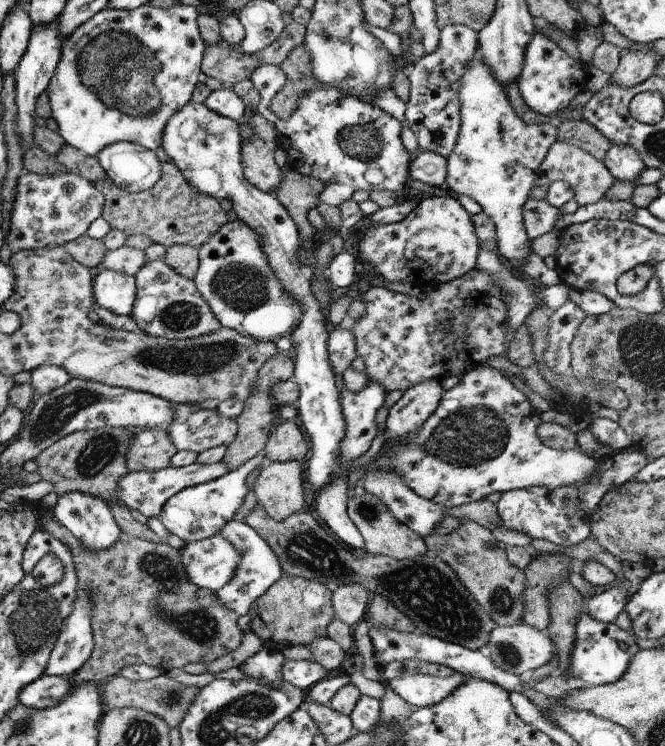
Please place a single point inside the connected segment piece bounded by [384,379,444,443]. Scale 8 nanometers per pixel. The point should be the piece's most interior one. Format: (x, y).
(417, 403)

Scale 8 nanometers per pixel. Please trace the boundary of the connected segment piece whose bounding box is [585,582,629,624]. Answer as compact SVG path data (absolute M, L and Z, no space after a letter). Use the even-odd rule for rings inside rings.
M629 582L625 587L609 588L599 595L593 595L587 602L586 614L602 624L615 623L617 615L624 610L628 588Z

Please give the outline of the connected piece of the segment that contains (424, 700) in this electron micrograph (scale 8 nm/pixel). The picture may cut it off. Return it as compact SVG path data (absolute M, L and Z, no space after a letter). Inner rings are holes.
M457 672L446 678L405 674L388 681L387 686L412 709L419 709L437 704L463 682L464 676Z

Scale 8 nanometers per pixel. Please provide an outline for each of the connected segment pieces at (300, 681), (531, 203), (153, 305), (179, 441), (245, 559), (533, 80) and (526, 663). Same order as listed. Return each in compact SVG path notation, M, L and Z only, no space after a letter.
M285 660L281 666L281 677L284 682L291 684L301 692L306 692L327 675L319 664L314 660Z
M528 198L521 208L521 215L527 239L533 240L552 231L553 224L560 213L544 200L537 201Z
M163 259L147 262L135 274L134 286L136 294L129 316L134 321L136 328L147 335L165 339L191 339L192 337L199 337L200 335L211 333L221 327L210 312L209 306L198 294L192 280L178 276L171 268L168 268L164 264Z
M178 403L175 405L175 416L170 426L165 430L169 441L176 451L190 451L199 455L202 451L217 447L218 445L229 445L236 436L236 422L225 418L212 410L195 410L193 403Z
M229 520L219 532L223 539L226 539L240 553L240 560L235 575L219 591L215 592L216 599L228 610L236 613L236 616L247 614L254 601L266 592L281 576L285 575L280 568L278 559L267 547L264 541L243 521L235 522Z
M534 32L525 48L522 68L516 77L520 98L532 112L547 115L563 111L577 94L587 90L587 81L587 66L583 62L573 60L549 38Z
M522 621L507 627L496 626L489 634L486 646L489 649L488 658L494 666L501 671L519 676L527 675L529 672L547 665L554 654L553 644L546 632L532 628Z

